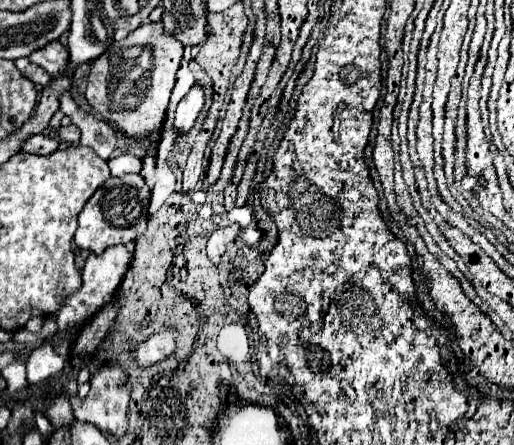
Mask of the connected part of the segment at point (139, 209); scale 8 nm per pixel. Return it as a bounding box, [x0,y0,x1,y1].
[74,175,150,255]

